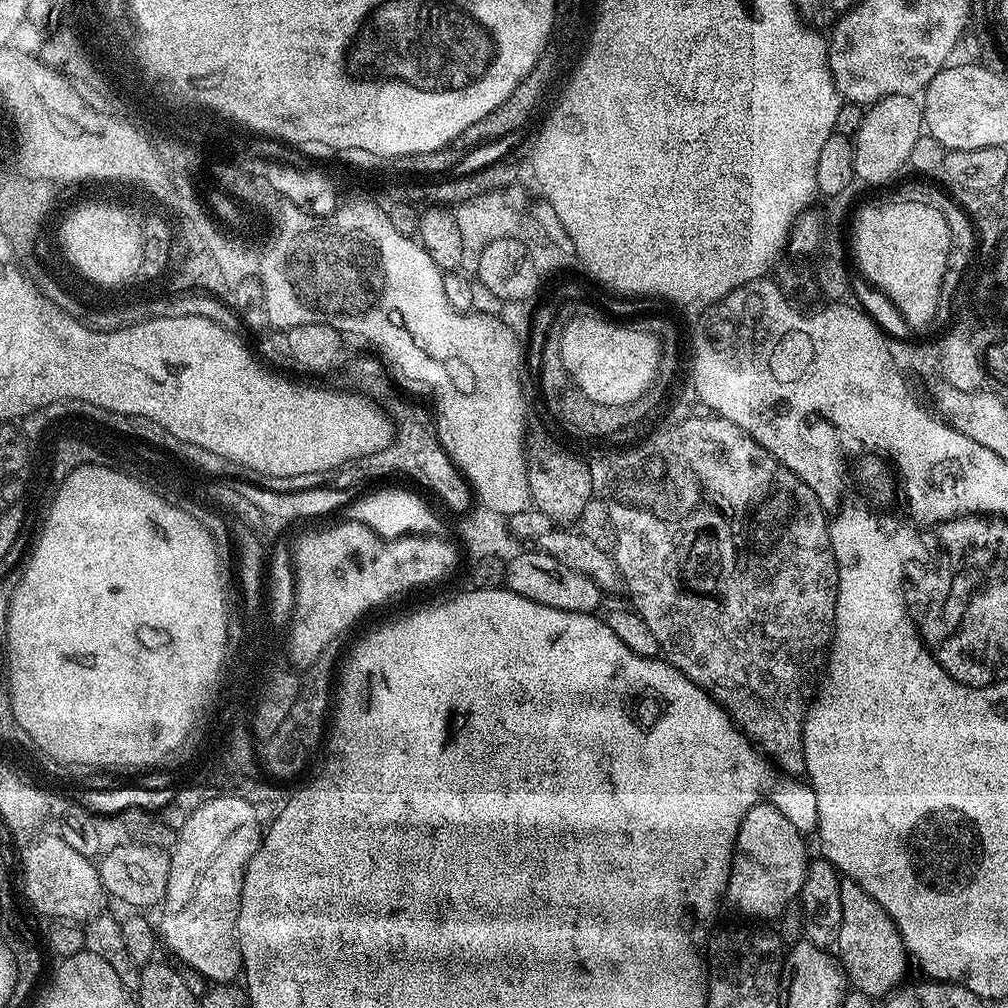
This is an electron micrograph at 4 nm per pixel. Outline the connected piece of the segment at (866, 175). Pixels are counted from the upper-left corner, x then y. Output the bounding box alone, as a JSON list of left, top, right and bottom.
[854,96,922,184]

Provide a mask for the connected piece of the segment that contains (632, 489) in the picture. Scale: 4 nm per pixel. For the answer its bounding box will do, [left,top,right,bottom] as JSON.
[609,420,838,778]

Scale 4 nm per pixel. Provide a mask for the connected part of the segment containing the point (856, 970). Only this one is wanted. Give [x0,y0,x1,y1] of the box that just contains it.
[835,879,910,998]

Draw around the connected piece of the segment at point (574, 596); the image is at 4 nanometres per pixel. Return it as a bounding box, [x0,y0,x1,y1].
[503,550,602,614]

